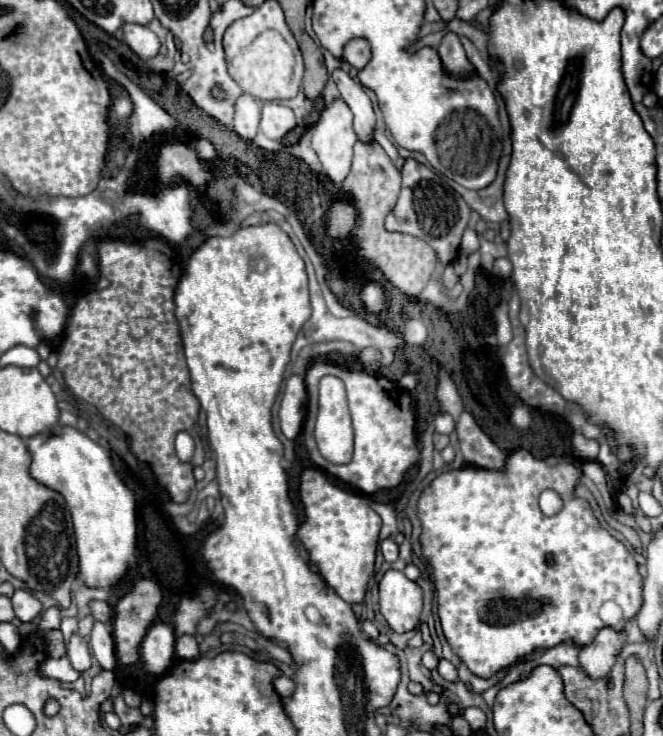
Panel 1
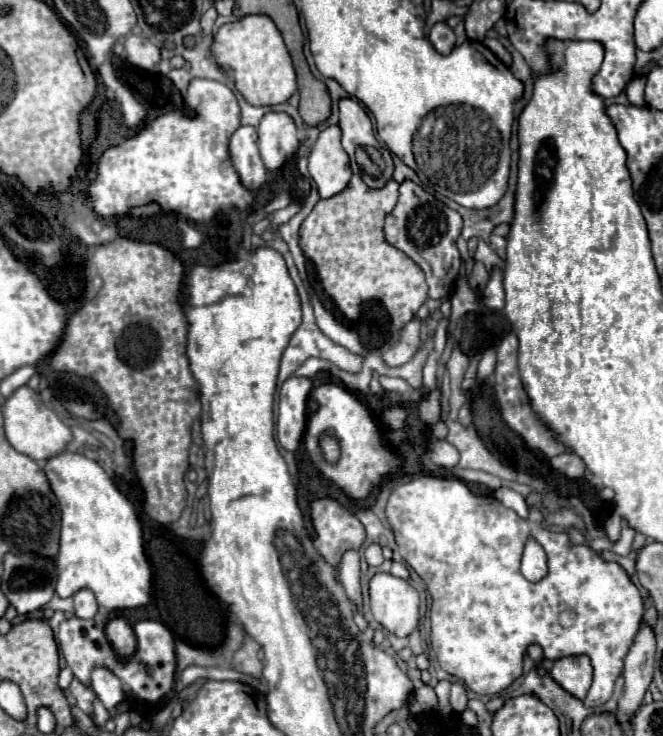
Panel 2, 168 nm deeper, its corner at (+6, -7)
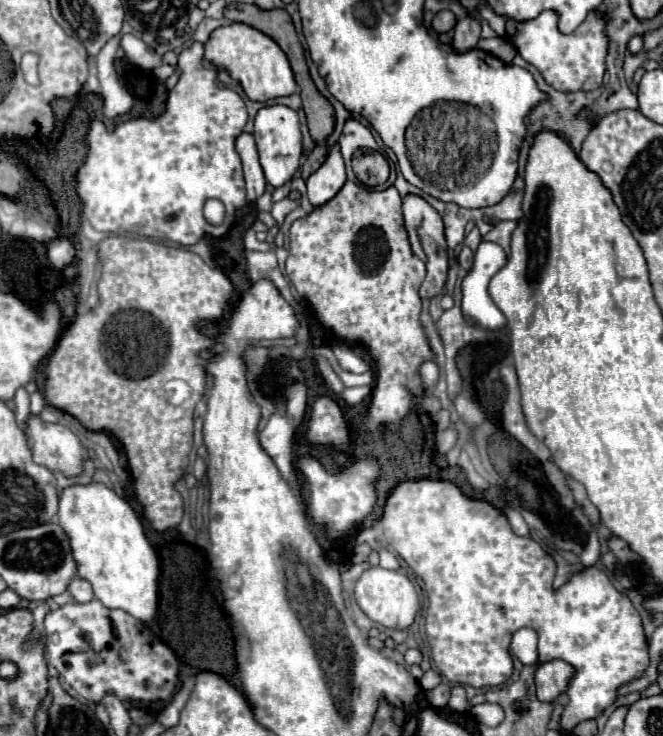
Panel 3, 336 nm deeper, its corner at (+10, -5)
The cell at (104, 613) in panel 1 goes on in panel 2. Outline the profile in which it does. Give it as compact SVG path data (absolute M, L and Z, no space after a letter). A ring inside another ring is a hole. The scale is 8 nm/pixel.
M82 589L74 595L74 615L80 619L92 619L96 615L96 599L92 591Z

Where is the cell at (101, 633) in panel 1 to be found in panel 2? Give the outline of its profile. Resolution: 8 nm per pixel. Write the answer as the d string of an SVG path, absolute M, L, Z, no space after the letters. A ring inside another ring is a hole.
M94 667L92 671L92 689L98 695L98 699L106 705L106 709L112 713L112 717L116 715L116 707L122 703L124 699L124 689L120 679L108 669L108 667Z

